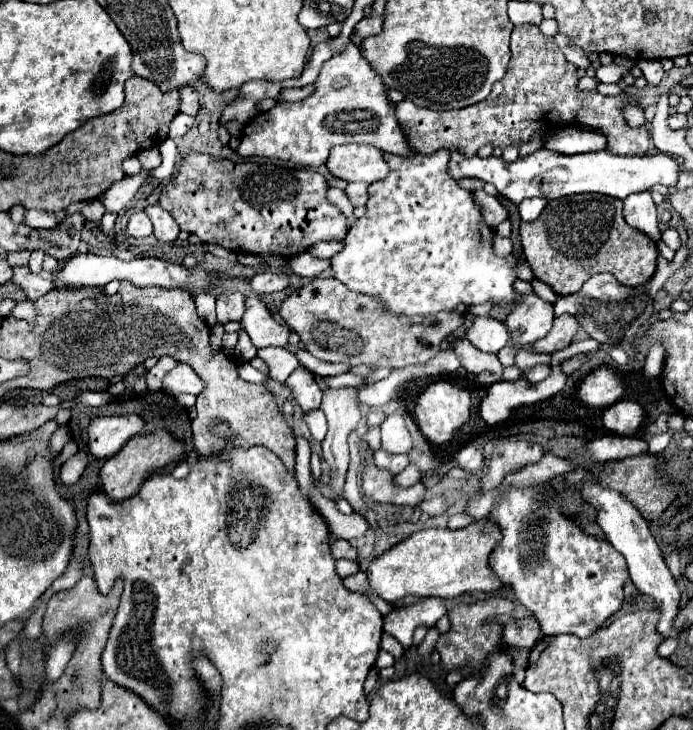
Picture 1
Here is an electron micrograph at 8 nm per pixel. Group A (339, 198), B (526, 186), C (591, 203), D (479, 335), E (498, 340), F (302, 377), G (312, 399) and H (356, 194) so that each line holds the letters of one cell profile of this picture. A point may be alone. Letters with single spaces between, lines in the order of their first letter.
A
B
C
D E
F G
H

